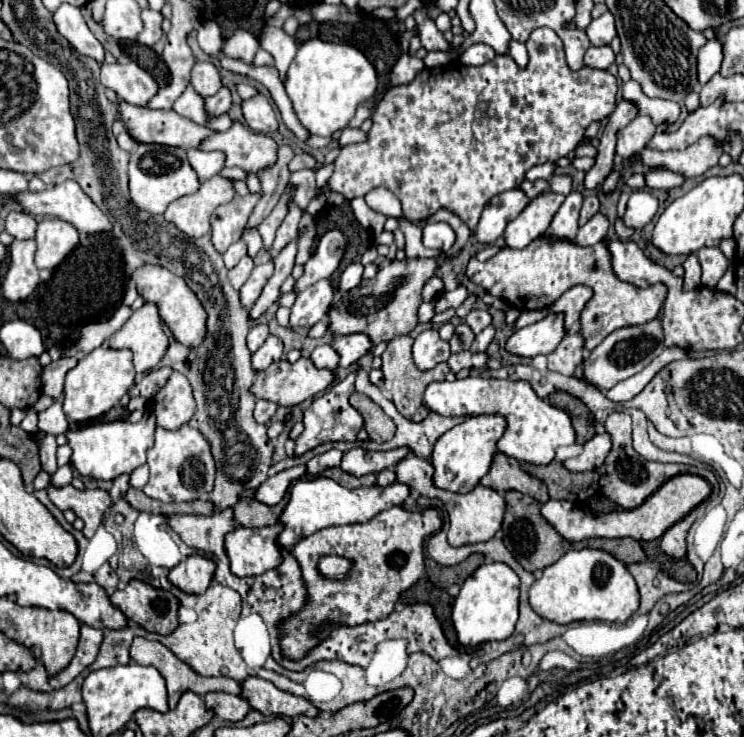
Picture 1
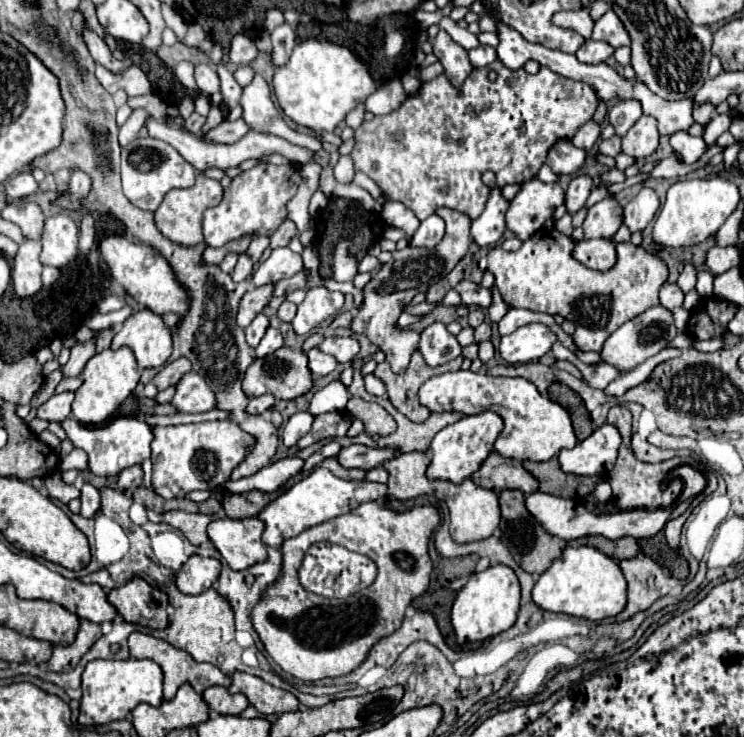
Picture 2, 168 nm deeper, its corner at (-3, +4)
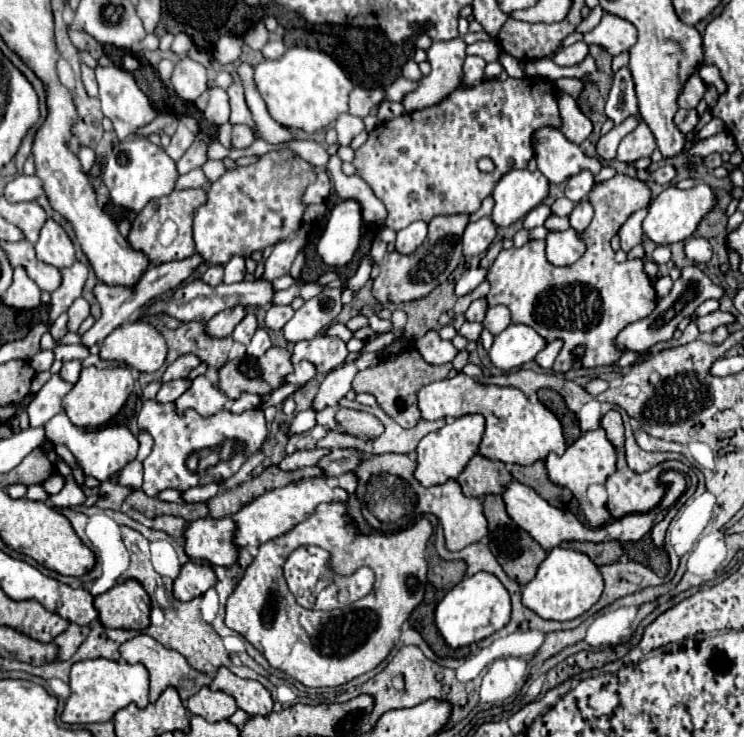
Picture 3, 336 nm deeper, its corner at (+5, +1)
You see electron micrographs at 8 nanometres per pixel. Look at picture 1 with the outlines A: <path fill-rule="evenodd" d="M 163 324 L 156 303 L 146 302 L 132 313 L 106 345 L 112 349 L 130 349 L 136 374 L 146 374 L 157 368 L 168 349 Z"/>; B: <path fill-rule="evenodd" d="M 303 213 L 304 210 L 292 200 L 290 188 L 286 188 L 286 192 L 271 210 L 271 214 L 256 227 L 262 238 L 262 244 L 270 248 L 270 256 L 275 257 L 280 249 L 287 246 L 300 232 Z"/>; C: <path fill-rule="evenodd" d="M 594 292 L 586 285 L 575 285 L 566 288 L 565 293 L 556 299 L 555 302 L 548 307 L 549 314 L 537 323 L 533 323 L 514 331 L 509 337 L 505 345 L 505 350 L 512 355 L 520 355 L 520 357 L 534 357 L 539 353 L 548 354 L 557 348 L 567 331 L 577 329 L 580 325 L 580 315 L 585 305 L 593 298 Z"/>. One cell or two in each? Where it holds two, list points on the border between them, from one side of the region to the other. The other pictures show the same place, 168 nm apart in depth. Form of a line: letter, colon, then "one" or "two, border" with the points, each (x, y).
A: one
B: two, border (291, 200), (286, 204), (286, 212), (276, 229), (270, 248)
C: two, border (549, 312), (562, 312), (564, 314), (566, 331)

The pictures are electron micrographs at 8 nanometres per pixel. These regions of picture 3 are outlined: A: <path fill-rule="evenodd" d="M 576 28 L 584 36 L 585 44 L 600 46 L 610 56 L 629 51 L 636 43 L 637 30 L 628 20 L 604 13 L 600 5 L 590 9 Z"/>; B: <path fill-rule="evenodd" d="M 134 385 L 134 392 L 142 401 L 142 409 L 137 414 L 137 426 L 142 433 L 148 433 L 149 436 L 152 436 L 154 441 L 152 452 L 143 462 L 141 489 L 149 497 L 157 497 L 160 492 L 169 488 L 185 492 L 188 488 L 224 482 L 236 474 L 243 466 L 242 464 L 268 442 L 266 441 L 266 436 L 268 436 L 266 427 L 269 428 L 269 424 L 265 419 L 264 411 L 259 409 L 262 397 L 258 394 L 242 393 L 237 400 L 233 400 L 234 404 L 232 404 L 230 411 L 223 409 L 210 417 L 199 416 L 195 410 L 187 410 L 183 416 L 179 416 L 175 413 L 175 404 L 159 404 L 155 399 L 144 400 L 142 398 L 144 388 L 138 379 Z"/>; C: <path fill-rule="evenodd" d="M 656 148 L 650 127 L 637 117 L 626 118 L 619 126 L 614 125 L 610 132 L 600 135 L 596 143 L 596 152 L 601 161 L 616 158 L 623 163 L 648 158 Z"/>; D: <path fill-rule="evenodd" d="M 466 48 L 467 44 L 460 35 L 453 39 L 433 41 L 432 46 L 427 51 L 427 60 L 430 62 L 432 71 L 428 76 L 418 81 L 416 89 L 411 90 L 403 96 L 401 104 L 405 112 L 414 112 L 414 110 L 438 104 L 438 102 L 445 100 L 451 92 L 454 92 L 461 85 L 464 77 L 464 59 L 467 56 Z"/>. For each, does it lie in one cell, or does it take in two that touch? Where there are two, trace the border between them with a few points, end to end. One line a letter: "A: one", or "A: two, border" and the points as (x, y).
A: two, border (604, 13), (599, 22), (583, 34)
B: two, border (258, 409), (247, 409), (242, 413), (229, 411)
C: two, border (639, 118), (637, 126), (617, 145), (616, 157)
D: one

